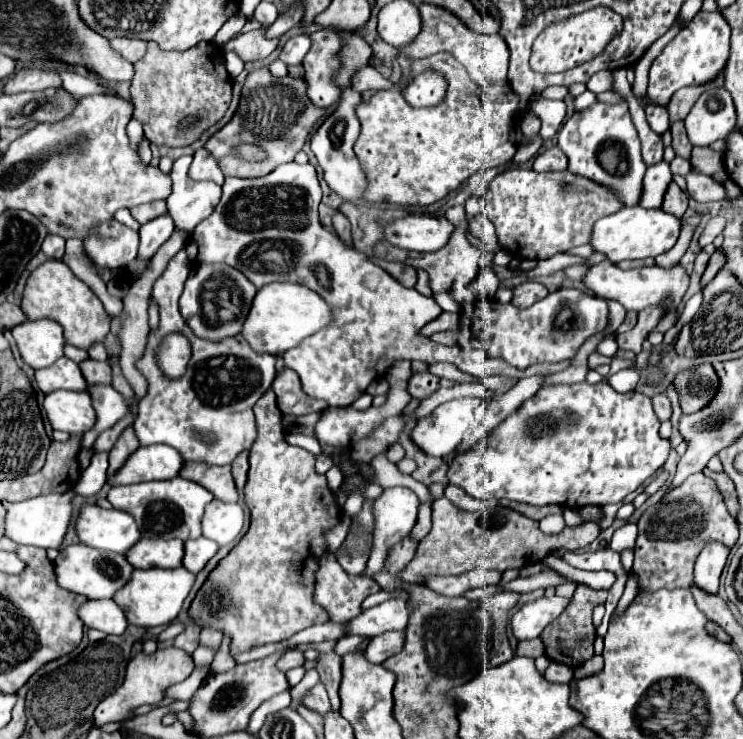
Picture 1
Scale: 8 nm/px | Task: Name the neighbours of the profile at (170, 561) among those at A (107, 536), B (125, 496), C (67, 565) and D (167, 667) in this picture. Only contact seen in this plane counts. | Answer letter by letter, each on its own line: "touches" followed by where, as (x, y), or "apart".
A: touches (134, 545)
B: touches (163, 538)
C: touches (129, 562)
D: apart

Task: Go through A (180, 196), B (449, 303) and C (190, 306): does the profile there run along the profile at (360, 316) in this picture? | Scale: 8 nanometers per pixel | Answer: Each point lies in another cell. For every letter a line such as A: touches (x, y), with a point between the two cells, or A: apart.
A: touches (211, 212)
B: touches (437, 303)
C: touches (231, 267)

